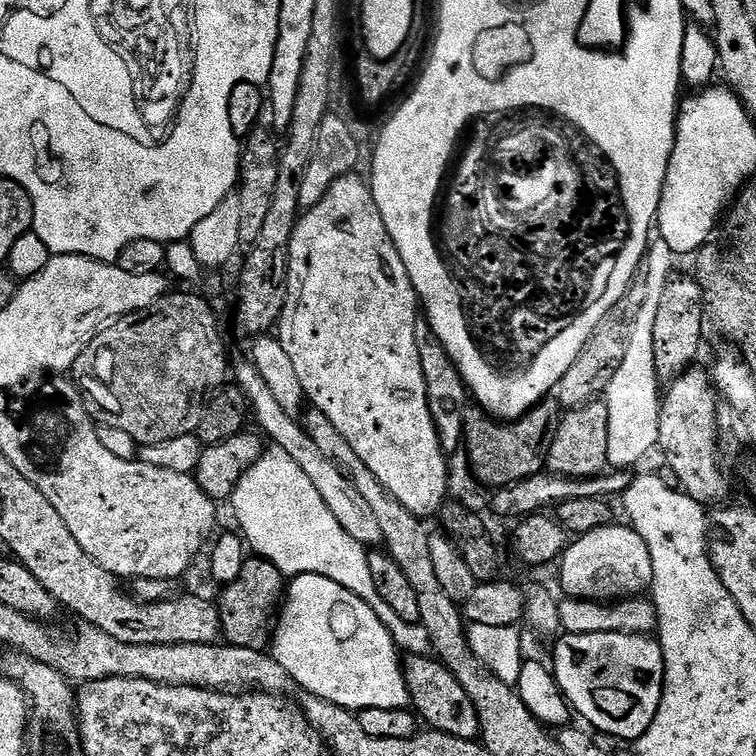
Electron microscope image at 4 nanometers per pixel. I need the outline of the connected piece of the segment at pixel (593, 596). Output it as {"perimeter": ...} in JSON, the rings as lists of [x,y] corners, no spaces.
{"perimeter":[[[609,526],[599,528],[585,536],[577,536],[565,548],[563,556],[558,561],[560,567],[560,588],[565,597],[574,600],[599,600],[615,602],[647,593],[652,586],[654,566],[650,562],[650,550],[646,550],[646,542],[630,526],[616,528]]]}

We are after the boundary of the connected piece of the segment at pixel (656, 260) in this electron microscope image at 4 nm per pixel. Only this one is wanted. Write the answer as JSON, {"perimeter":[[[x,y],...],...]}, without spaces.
{"perimeter":[[[656,238],[649,243],[646,257],[646,302],[642,302],[642,310],[638,310],[638,318],[626,346],[626,358],[622,358],[622,366],[618,366],[606,389],[606,403],[610,414],[608,462],[616,470],[631,469],[631,464],[638,463],[660,442],[658,418],[662,381],[656,375],[654,362],[654,317],[658,314],[658,302],[662,302],[662,290],[666,288],[666,282],[674,272],[672,260],[674,261],[674,254],[664,240]]]}

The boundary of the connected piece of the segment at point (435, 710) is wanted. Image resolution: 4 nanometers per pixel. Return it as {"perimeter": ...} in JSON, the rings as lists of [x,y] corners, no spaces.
{"perimeter":[[[431,655],[408,656],[403,665],[406,686],[412,699],[411,707],[423,723],[424,720],[428,723],[425,725],[431,731],[467,740],[476,740],[479,737],[478,710],[474,710],[474,702],[470,702],[466,690],[462,690],[462,682],[458,682],[458,678],[450,674],[446,665]]]}

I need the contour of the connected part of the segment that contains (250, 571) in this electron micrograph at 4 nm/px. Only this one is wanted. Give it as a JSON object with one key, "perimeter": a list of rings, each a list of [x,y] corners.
{"perimeter":[[[263,558],[245,559],[242,574],[234,582],[223,585],[224,592],[218,599],[220,609],[220,630],[223,639],[242,649],[265,651],[274,631],[274,617],[281,607],[286,591],[286,577],[283,572]]]}

